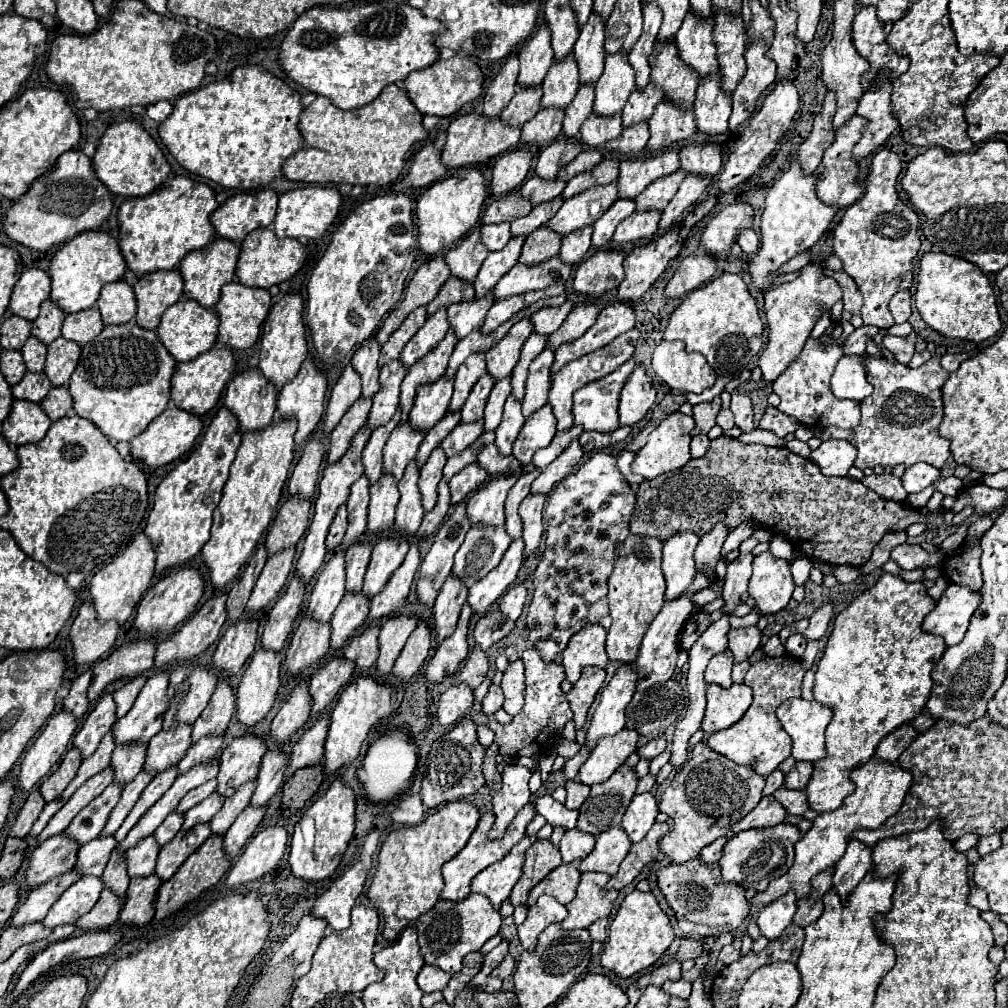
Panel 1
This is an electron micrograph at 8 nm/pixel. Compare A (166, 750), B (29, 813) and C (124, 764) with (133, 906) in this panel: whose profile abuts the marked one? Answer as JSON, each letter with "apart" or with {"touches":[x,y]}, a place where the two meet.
{"A":"apart","B":"apart","C":"apart"}

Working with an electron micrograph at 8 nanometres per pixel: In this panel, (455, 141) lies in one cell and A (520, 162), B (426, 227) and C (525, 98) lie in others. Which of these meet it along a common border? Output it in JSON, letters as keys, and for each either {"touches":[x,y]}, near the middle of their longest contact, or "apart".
{"A":{"touches":[507,151]},"B":{"touches":[460,168]},"C":{"touches":[508,124]}}

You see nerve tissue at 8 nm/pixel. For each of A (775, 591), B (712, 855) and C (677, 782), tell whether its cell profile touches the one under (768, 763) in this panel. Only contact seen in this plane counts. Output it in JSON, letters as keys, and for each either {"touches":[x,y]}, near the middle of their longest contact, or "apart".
{"A":"apart","B":"apart","C":{"touches":[734,761]}}

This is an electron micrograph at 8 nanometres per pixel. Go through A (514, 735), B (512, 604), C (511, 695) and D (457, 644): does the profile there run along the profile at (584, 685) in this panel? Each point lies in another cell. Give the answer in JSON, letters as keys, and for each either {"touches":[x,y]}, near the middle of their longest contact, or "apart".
{"A":{"touches":[569,705]},"B":"apart","C":"apart","D":"apart"}

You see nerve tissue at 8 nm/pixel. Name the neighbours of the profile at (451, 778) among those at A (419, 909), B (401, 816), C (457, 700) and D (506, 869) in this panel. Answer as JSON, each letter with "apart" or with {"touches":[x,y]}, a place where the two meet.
{"A":{"touches":[450,801]},"B":{"touches":[422,802]},"C":{"touches":[459,720]},"D":"apart"}

